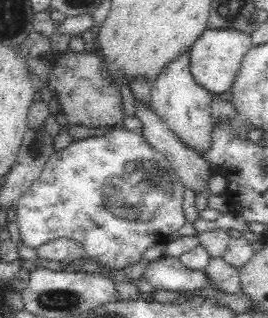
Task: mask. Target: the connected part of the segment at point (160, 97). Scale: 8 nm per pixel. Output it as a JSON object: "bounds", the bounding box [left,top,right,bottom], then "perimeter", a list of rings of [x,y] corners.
{"bounds":[150,53,213,154],"perimeter":[[[189,53],[172,60],[151,82],[150,104],[153,110],[169,125],[185,145],[202,154],[211,148],[213,120],[211,119],[212,92],[197,84],[190,71]]]}

